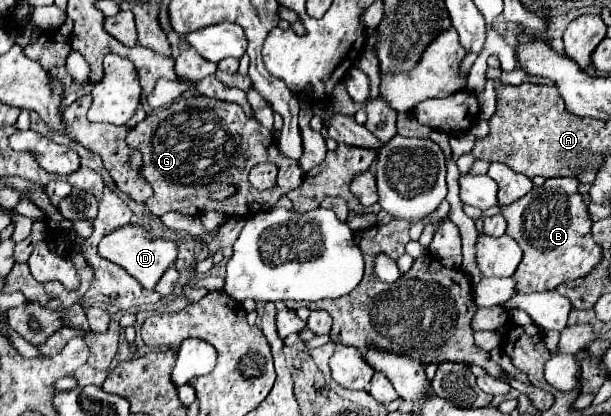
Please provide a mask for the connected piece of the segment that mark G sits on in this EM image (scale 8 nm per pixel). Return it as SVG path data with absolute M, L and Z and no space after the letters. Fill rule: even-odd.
M189 96L173 102L165 110L149 114L127 134L127 144L143 156L141 172L153 188L153 196L145 206L155 216L163 216L171 210L193 216L215 210L225 216L247 218L271 210L283 194L303 182L299 162L281 154L273 134L261 126L261 122L247 118L237 104L207 96ZM257 162L275 162L279 166L279 182L275 190L259 192L251 186L247 176ZM229 186L235 186L237 192L221 202L211 198L213 192L221 192Z

